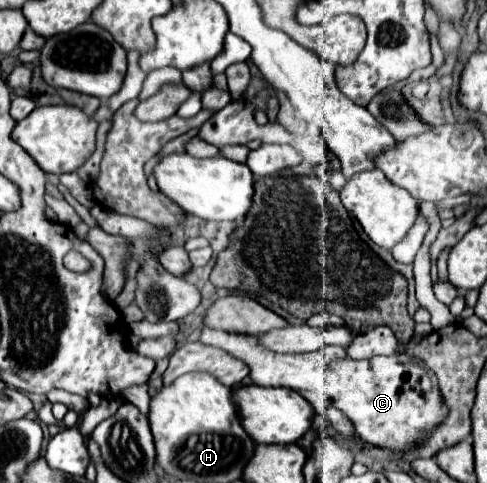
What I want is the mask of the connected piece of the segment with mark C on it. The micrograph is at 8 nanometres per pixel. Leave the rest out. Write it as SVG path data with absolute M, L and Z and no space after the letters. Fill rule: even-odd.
M403 354L373 356L371 360L341 358L331 362L319 398L341 410L365 442L397 454L411 450L429 430L437 428L447 414L435 376Z

